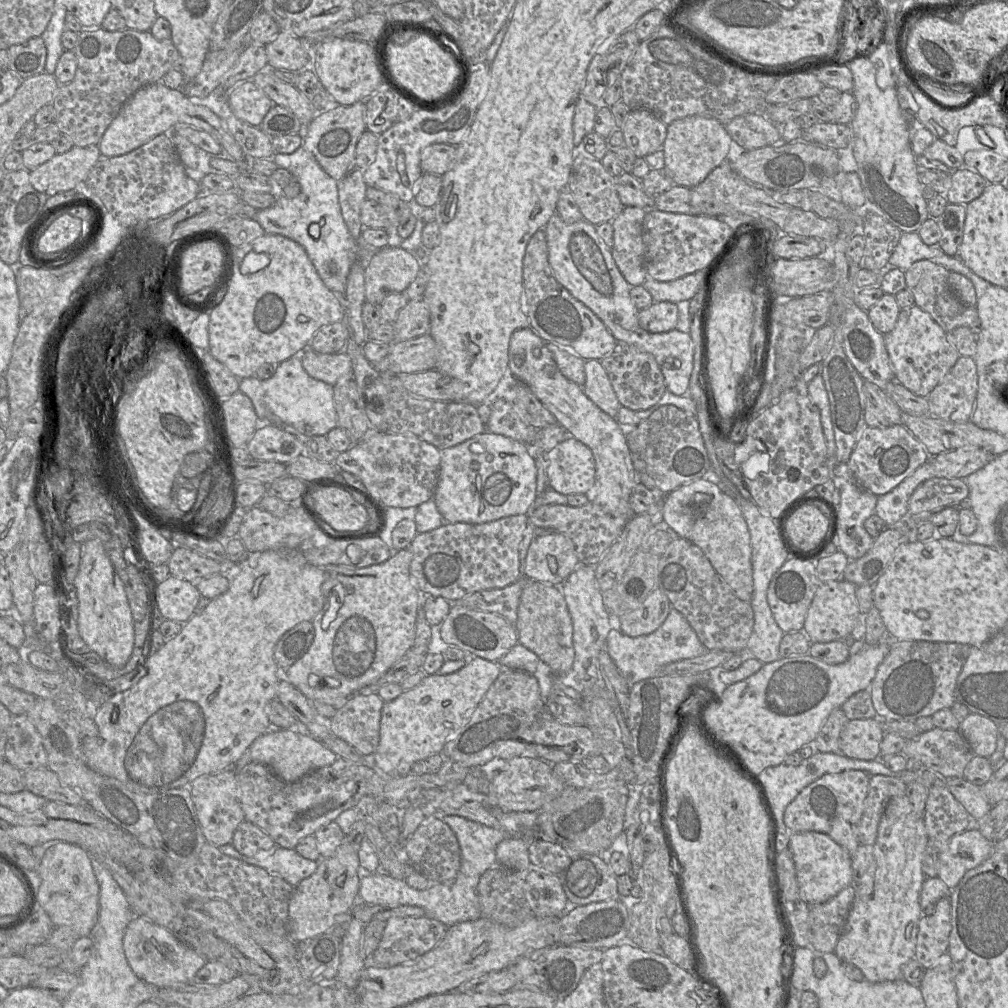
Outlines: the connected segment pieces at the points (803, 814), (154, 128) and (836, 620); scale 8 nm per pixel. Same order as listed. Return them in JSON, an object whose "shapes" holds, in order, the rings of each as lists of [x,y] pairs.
{"shapes":[[[[862,770],[825,774],[806,786],[787,806],[784,824],[790,832],[815,831],[829,835],[852,855],[860,843],[857,827],[864,811],[870,775]]],[[[161,81],[140,88],[125,102],[98,143],[101,155],[113,157],[129,153],[177,123],[208,132],[221,144],[227,156],[235,161],[246,161],[241,146],[207,101],[191,100],[181,89],[170,89]]],[[[844,579],[822,583],[807,611],[803,629],[800,630],[812,643],[840,641],[851,632],[860,615],[856,585]]]]}

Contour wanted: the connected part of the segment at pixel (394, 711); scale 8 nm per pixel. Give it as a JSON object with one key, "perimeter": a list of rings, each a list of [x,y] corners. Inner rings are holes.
{"perimeter":[[[468,657],[466,665],[447,675],[427,675],[419,685],[384,703],[379,745],[372,765],[390,776],[406,776],[417,761],[441,754],[447,740],[470,719],[476,706],[502,673],[499,662]]]}

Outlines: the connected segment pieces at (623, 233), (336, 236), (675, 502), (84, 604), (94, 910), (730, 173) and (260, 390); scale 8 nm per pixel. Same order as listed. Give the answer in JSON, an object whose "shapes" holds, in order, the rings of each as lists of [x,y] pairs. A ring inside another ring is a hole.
{"shapes":[[[[626,206],[611,221],[611,254],[620,273],[631,287],[642,285],[647,279],[642,240],[642,223],[646,213],[642,208]]],[[[303,144],[293,153],[275,153],[273,161],[294,175],[301,192],[293,198],[279,196],[273,206],[257,211],[256,220],[265,233],[280,234],[301,244],[326,287],[343,295],[350,269],[360,259],[360,243],[352,237],[343,219],[338,181],[323,170]]],[[[706,478],[679,487],[662,497],[663,521],[680,538],[698,546],[711,565],[742,601],[750,602],[753,596],[753,567],[751,537],[743,514],[733,497]]],[[[89,540],[82,545],[74,586],[78,599],[77,625],[80,636],[108,664],[123,668],[132,655],[136,629],[124,584],[99,540]]],[[[50,844],[37,863],[35,878],[38,880],[38,906],[45,910],[54,926],[68,926],[78,936],[90,935],[98,918],[100,891],[92,868],[91,855],[74,844]]],[[[729,160],[722,162],[701,183],[691,188],[693,208],[699,208],[705,201],[720,201],[730,204],[736,212],[770,220],[776,226],[776,234],[796,234],[833,243],[840,232],[840,224],[837,220],[828,220],[813,211],[804,211],[776,201],[768,190],[754,185],[753,182],[747,182],[736,174],[731,168]]],[[[295,354],[278,364],[276,372],[269,379],[256,376],[240,379],[239,391],[251,399],[259,419],[268,419],[271,424],[281,421],[289,429],[295,429],[302,441],[309,436],[325,436],[338,426],[333,386],[311,377],[302,366],[301,354]]]]}

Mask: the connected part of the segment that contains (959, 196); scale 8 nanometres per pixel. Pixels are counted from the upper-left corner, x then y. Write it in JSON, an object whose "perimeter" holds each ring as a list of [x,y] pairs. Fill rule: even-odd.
{"perimeter":[[[958,169],[951,177],[951,187],[945,196],[948,203],[968,204],[983,193],[987,184],[977,171]]]}

